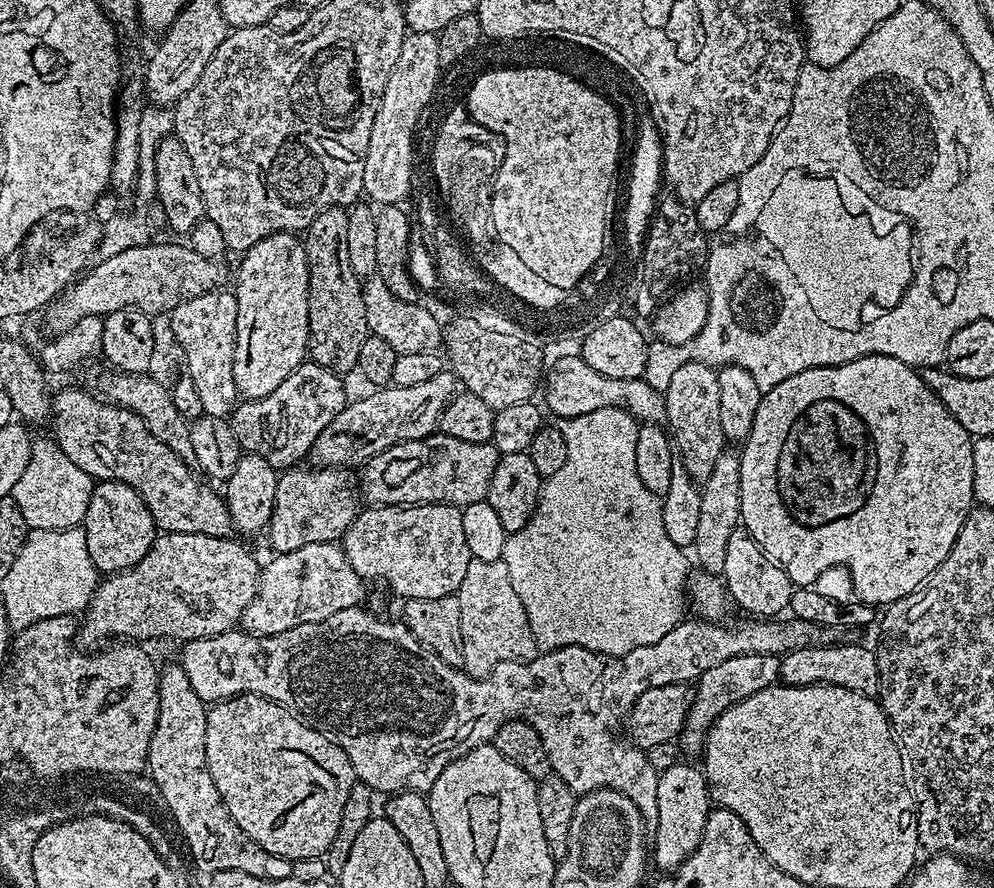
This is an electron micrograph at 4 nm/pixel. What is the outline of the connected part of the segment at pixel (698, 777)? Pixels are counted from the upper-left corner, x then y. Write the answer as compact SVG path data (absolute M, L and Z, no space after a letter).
M687 762L670 766L670 770L660 773L658 778L658 822L654 829L654 864L664 868L660 870L674 870L691 852L696 849L702 838L702 830L706 826L706 818L710 811L710 789L703 771Z

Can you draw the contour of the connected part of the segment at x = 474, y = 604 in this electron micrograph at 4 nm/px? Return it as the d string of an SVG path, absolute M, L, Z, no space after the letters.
M503 559L494 562L474 560L466 566L466 578L456 595L462 610L463 671L469 676L485 676L502 662L533 660L538 654L536 639L526 618L526 606L510 582L510 570Z

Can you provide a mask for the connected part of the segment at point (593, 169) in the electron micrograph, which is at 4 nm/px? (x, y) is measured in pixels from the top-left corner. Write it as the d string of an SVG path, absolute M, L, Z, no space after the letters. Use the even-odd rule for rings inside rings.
M496 66L493 72L484 72L469 87L466 92L466 112L470 120L484 128L488 128L493 134L508 139L508 165L501 172L501 181L504 183L502 190L498 190L500 198L497 205L498 220L505 228L506 238L520 252L520 256L528 259L528 264L538 266L542 274L550 274L553 282L562 282L567 277L584 272L584 268L593 262L600 252L600 232L604 217L609 214L610 205L608 199L612 196L612 179L616 176L616 163L620 160L621 123L620 113L617 107L602 92L592 89L583 79L569 76L556 66L511 67Z

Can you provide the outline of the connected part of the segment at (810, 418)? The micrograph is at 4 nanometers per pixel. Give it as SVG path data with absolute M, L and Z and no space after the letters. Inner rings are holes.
M863 356L862 358L851 360L845 364L836 364L832 368L811 368L810 370L802 370L798 374L786 378L786 382L778 382L778 386L767 389L767 391L761 395L758 414L754 414L754 426L750 430L748 439L743 441L742 448L744 448L744 452L741 451L739 453L742 486L742 510L740 511L740 518L743 527L747 528L748 533L754 538L754 542L758 542L758 546L762 546L764 553L766 553L775 564L782 566L782 570L786 570L786 574L791 578L793 585L812 586L817 583L816 579L818 579L823 572L828 572L831 568L848 567L848 576L852 579L852 588L856 591L855 599L857 601L873 606L890 605L898 598L913 595L913 593L923 585L924 581L934 574L934 570L938 570L938 566L950 554L950 550L958 538L958 530L962 530L962 522L966 522L966 514L974 506L973 439L969 432L962 426L962 422L958 422L958 418L954 418L954 414L950 414L950 410L946 410L946 406L942 406L942 402L934 394L934 390L930 390L930 386L926 386L923 375L921 375L917 369L913 368L912 365L902 362L898 358L890 358L889 356Z

